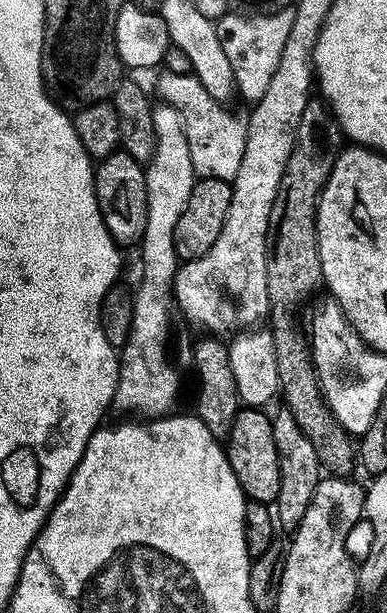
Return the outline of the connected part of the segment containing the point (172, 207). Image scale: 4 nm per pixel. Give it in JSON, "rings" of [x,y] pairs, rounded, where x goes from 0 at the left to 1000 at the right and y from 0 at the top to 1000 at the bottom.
{"rings":[[[429,166],[395,186],[406,206],[401,256],[377,269],[385,316],[385,362],[370,383],[370,465],[346,478],[349,517],[333,558],[313,571],[307,628],[295,664],[341,672],[349,682],[432,682],[463,659],[463,613],[432,582],[432,546],[442,542],[444,480],[452,450],[468,436],[452,406],[452,383],[488,338],[509,299],[499,251],[491,250],[481,199],[468,184]]]}

